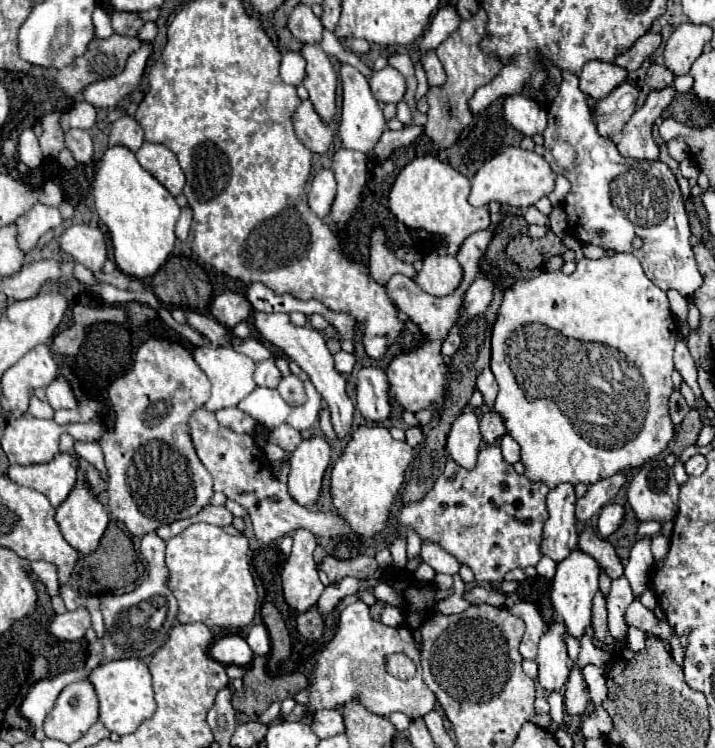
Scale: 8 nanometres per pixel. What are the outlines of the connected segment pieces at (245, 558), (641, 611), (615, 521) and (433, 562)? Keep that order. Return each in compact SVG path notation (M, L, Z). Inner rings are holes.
M194 523L180 535L166 541L166 565L170 569L170 589L178 599L180 623L204 623L208 627L244 629L256 613L256 587L250 571L249 542L246 537L228 535L222 527L210 523Z
M634 599L628 609L626 609L626 625L628 627L638 627L642 631L652 631L656 633L658 637L664 637L672 643L674 651L672 651L672 657L678 665L682 665L682 639L678 639L678 635L674 635L674 631L670 631L670 625L666 621L658 621L656 615L652 611L648 611L638 599Z
M616 503L604 505L600 511L600 517L598 517L598 535L608 537L610 533L614 533L618 529L622 517L624 517L624 509L620 505L616 505Z
M422 543L422 553L420 553L422 561L426 565L430 565L436 573L446 573L446 575L456 575L460 569L460 563L452 557L446 555L446 551L442 551L442 547L438 547L436 543Z

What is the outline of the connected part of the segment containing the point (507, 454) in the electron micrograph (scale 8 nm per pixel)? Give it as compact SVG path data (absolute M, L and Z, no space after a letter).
M510 435L502 437L500 449L502 449L504 461L508 461L510 465L514 465L514 463L520 461L520 447L518 447L518 443L514 443L514 439L510 439Z

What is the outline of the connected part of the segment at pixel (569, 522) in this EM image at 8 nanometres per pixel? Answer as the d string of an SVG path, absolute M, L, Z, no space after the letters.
M556 487L548 493L550 519L544 525L542 553L560 563L578 547L578 523L574 519L574 487Z

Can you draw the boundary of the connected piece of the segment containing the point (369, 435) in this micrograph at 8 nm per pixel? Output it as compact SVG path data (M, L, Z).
M362 425L352 433L350 443L346 445L342 457L332 469L332 503L340 511L342 519L354 527L354 533L362 543L372 543L378 533L388 525L388 513L394 499L400 493L404 483L404 473L412 461L412 447L404 441L392 439L386 427Z

